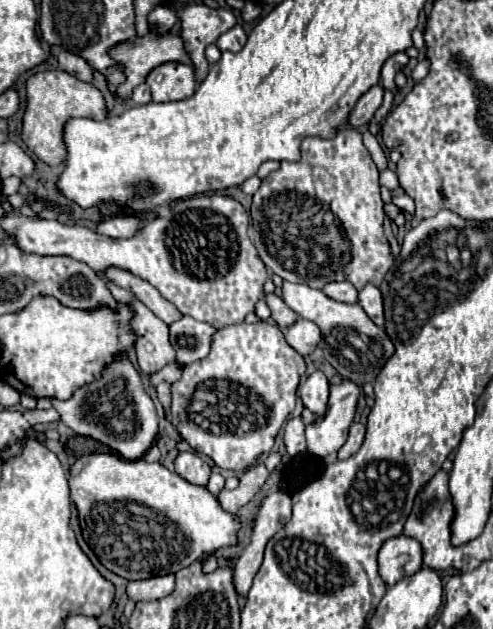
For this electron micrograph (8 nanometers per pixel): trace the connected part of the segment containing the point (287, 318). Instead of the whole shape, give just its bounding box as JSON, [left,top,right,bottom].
[266,293,298,329]

